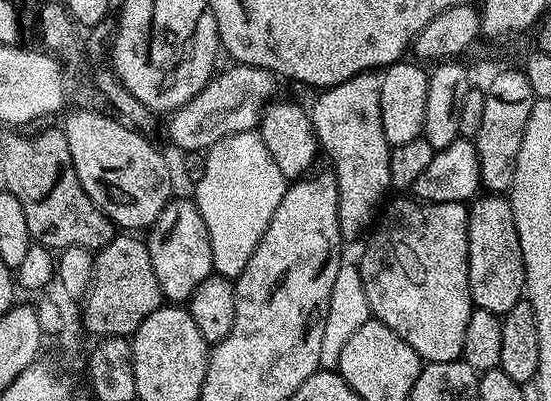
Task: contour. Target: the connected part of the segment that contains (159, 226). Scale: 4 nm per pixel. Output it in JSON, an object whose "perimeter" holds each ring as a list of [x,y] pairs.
{"perimeter":[[[175,197],[166,205],[164,212],[156,216],[144,241],[148,256],[152,256],[152,269],[156,271],[156,280],[160,280],[163,299],[170,304],[189,303],[191,296],[198,291],[198,286],[205,278],[210,277],[214,268],[208,228],[196,203],[189,197]]]}

